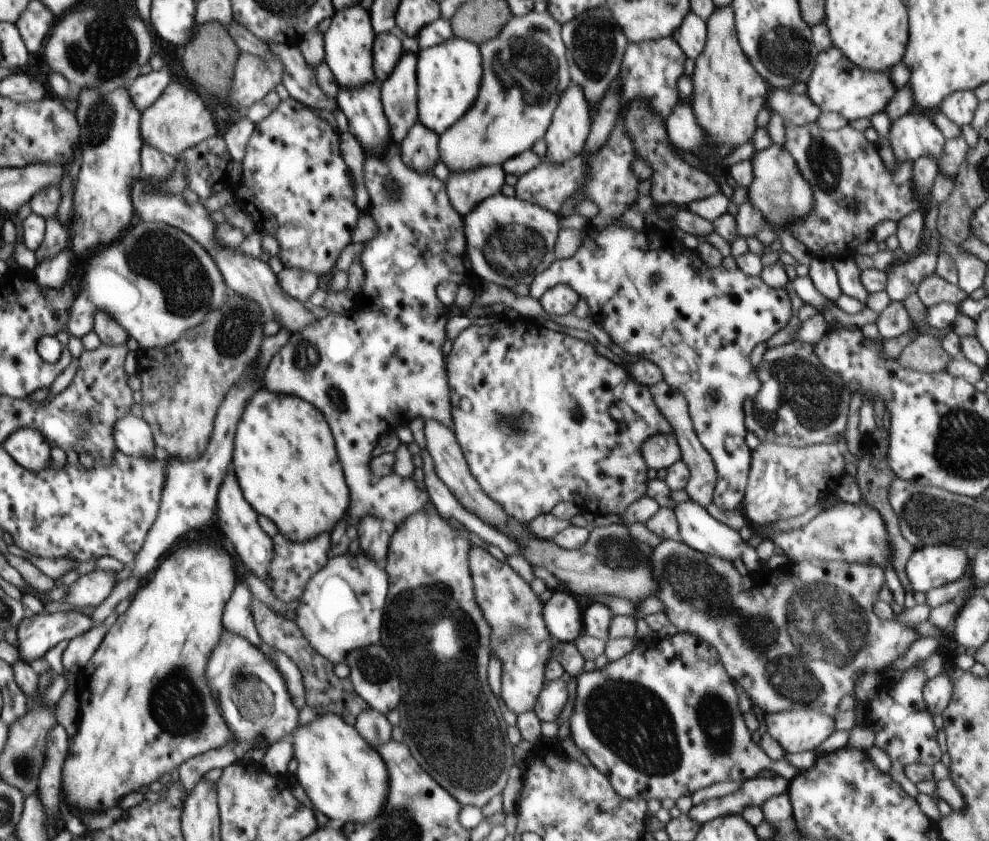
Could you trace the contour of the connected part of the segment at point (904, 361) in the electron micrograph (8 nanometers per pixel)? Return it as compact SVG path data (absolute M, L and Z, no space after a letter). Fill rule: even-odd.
M920 333L912 344L903 349L897 359L904 368L933 373L946 371L953 358L944 350L941 339Z

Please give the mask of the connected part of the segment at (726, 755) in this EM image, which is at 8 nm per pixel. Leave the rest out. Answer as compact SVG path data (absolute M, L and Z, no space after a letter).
M678 632L665 640L659 640L656 648L644 648L642 644L635 646L629 653L615 661L610 661L601 669L582 672L577 676L576 698L574 700L573 713L569 719L571 738L574 744L588 756L595 766L614 787L614 790L623 799L643 798L648 800L664 800L672 798L677 801L681 796L691 797L696 790L702 790L706 786L712 786L716 782L744 782L758 777L764 770L773 770L776 775L783 776L789 782L798 774L798 771L784 758L773 761L764 753L761 745L752 741L751 732L743 719L743 713L739 707L739 694L736 684L729 677L724 668L718 651L706 641L701 641L699 636L689 632Z

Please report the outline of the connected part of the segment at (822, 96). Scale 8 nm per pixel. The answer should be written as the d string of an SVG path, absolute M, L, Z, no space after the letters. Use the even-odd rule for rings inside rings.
M841 50L821 51L815 58L815 67L806 82L807 95L821 108L821 112L836 112L844 118L858 120L885 110L897 88L890 79L890 71L871 71L855 65Z

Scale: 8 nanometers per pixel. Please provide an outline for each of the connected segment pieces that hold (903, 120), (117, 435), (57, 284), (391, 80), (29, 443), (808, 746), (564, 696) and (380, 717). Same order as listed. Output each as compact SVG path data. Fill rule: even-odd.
M909 112L898 117L892 122L888 137L895 154L895 158L900 162L916 161L917 158L923 156L934 157L938 162L939 156L942 154L946 142L945 136L935 125L935 122L928 117L927 113L920 114L920 112Z
M128 414L121 418L114 427L113 437L120 452L125 455L141 459L154 457L156 443L151 428L143 417Z
M68 249L54 255L48 261L38 263L33 271L34 279L45 290L61 291L70 276L70 256Z
M404 52L400 57L396 68L392 74L383 82L379 84L381 88L381 101L383 104L383 111L391 128L391 138L394 143L398 145L409 134L409 130L419 122L417 109L417 56L413 53Z
M30 427L10 435L3 447L16 462L35 473L42 472L51 462L50 443L39 430Z
M798 708L764 716L770 736L786 753L815 751L835 732L834 716L809 708Z
M563 679L551 680L545 683L540 691L534 712L543 723L552 723L558 716L568 700L568 687Z
M372 708L357 716L354 727L375 748L392 740L392 725L386 716Z

